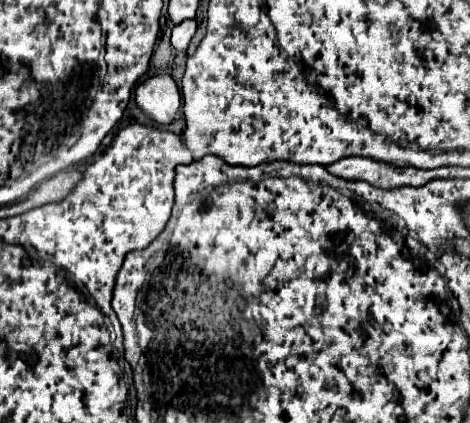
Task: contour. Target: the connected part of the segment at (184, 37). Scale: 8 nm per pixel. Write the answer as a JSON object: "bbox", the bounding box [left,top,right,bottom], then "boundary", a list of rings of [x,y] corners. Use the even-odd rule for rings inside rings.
{"bbox":[171,19,197,51],"boundary":[[[187,19],[179,25],[173,27],[173,33],[171,33],[171,45],[177,49],[177,51],[187,51],[189,47],[189,41],[191,37],[195,35],[195,29],[197,29],[197,23],[195,19]]]}

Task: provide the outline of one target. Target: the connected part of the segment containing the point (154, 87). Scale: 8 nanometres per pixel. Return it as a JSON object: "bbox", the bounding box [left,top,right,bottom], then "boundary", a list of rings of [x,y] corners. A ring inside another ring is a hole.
{"bbox":[135,75,181,125],"boundary":[[[155,75],[137,87],[135,101],[153,121],[169,125],[181,107],[181,91],[173,75]]]}

